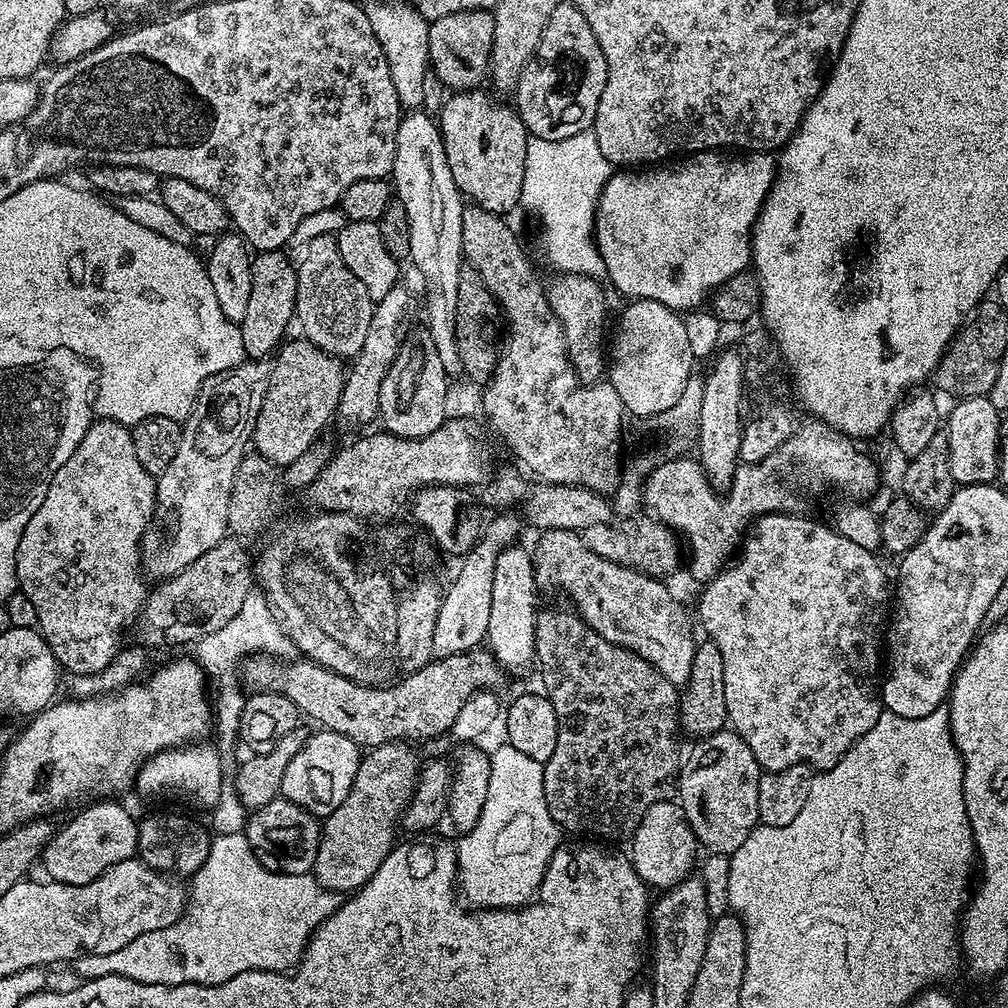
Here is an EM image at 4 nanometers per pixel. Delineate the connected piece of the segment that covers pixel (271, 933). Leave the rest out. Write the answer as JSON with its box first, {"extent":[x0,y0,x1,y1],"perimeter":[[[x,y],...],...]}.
{"extent":[82,875,341,984],"perimeter":[[[277,875],[274,883],[269,888],[190,888],[186,896],[186,911],[184,915],[178,918],[178,922],[174,922],[162,930],[150,930],[146,934],[134,938],[134,942],[128,943],[127,946],[122,946],[122,950],[114,950],[114,954],[83,957],[82,964],[88,967],[87,975],[89,977],[121,976],[122,978],[130,978],[134,982],[142,982],[143,984],[221,984],[222,982],[230,982],[230,978],[250,970],[287,973],[289,970],[295,969],[296,965],[300,963],[304,955],[304,949],[308,946],[308,940],[312,937],[313,932],[316,931],[317,926],[327,916],[335,914],[341,903],[341,897],[337,893],[323,888],[311,875]]]}

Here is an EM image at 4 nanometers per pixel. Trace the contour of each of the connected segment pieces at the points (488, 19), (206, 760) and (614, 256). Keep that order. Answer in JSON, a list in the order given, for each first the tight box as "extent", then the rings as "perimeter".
[{"extent":[427,10,495,93],"perimeter":[[[488,10],[446,14],[446,18],[438,18],[427,25],[428,62],[445,89],[453,93],[467,92],[479,89],[483,80],[485,83],[492,58],[495,25],[492,12]]]},{"extent":[134,742,224,808],"perimeter":[[[194,742],[182,748],[162,751],[146,760],[137,772],[134,788],[144,796],[158,796],[162,792],[182,792],[196,798],[206,805],[206,808],[211,808],[216,805],[224,787],[222,769],[224,763],[215,745]]]},{"extent":[594,150,778,314],"perimeter":[[[709,150],[689,155],[681,164],[673,168],[668,166],[648,166],[643,170],[616,170],[606,182],[606,186],[600,195],[600,201],[596,207],[596,230],[594,239],[596,248],[604,260],[604,272],[612,279],[612,284],[632,300],[654,299],[662,302],[668,308],[679,314],[686,313],[687,308],[696,308],[700,303],[707,301],[716,289],[723,286],[732,276],[745,271],[749,267],[752,258],[752,227],[756,224],[758,214],[764,205],[772,183],[776,180],[778,160],[775,155],[767,152],[748,152],[747,154],[725,154],[720,150]]]}]

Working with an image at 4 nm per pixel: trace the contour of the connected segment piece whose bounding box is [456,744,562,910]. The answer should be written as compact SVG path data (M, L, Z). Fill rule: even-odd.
M506 744L500 750L495 750L490 757L489 789L486 793L485 808L482 810L477 824L468 830L470 838L461 835L456 844L458 892L465 901L468 899L472 903L469 905L476 910L481 908L507 908L510 902L531 901L537 893L532 888L520 888L520 882L539 882L540 884L542 878L538 878L538 881L536 881L536 872L504 872L500 876L492 876L488 872L488 868L484 864L480 864L480 850L472 848L472 844L544 844L544 848L540 848L540 852L544 852L544 856L540 856L540 860L532 860L532 856L528 856L528 868L536 868L536 864L540 864L540 868L546 868L554 850L559 848L562 843L561 828L557 824L548 824L550 810L544 812L547 808L546 798L540 800L540 785L544 783L543 764L534 762L534 758L526 758L526 754L522 754L522 750L514 750L512 744Z

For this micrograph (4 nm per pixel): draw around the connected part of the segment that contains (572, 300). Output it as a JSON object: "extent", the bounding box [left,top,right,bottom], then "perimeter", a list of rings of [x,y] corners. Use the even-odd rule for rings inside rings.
{"extent":[547,272,608,384],"perimeter":[[[565,272],[547,285],[548,301],[564,331],[568,356],[576,367],[578,378],[586,384],[597,383],[606,372],[606,340],[604,344],[604,323],[608,320],[608,304],[600,289],[600,280],[590,276],[579,276]]]}

